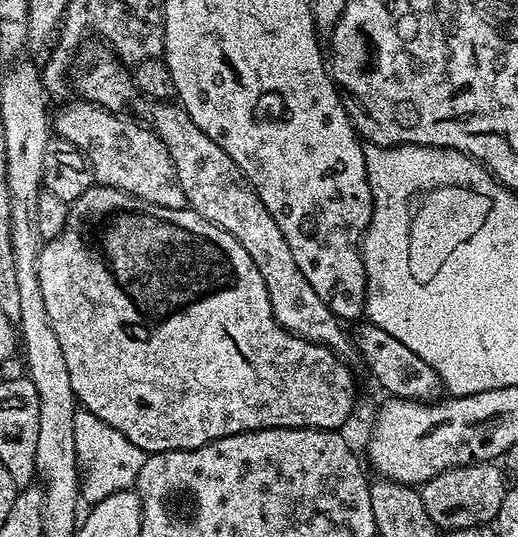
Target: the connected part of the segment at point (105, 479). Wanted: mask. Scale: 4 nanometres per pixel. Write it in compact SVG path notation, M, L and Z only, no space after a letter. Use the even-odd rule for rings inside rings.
M80 408L74 418L74 440L77 465L82 477L80 494L85 505L97 504L102 502L102 498L127 492L135 485L146 453L134 446L134 442L130 442L126 434L118 434L114 426L106 426L102 418Z

